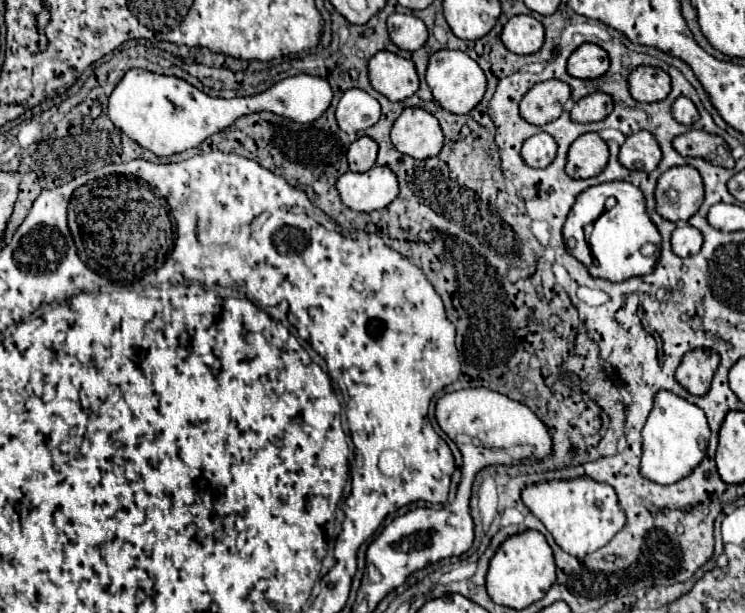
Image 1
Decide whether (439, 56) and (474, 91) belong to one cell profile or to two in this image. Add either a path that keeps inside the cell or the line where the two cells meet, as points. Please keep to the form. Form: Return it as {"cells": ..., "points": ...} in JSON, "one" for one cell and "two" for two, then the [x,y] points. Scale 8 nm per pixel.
{"cells":"one","points":[[468,86]]}

